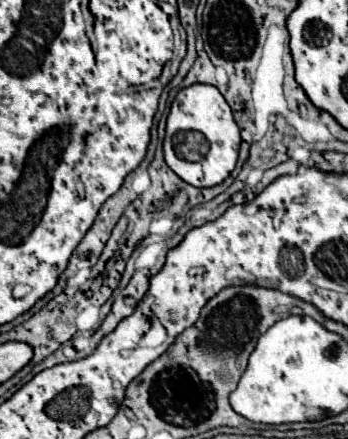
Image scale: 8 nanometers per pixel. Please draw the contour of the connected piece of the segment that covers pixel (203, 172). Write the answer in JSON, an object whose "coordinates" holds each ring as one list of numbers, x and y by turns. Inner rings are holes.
{"coordinates":[[195,83,177,93,167,117,163,155,165,163,185,183,193,187,213,187,221,183,235,169,239,143,241,143,239,127,233,119,231,107,227,105,225,97,219,93,217,87],[185,131,197,131,197,133,185,133]]}

